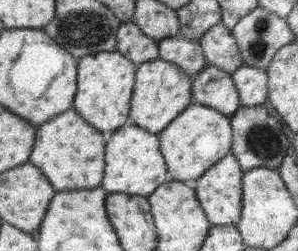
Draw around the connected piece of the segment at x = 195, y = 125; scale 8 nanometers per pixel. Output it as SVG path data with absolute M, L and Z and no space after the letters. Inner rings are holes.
M196 101L190 104L159 136L170 178L191 184L233 151L234 129L231 116Z

